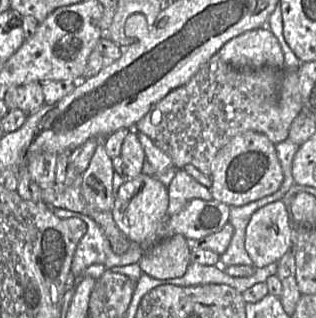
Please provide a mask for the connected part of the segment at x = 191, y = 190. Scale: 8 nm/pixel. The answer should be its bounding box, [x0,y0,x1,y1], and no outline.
[167,169,213,216]

